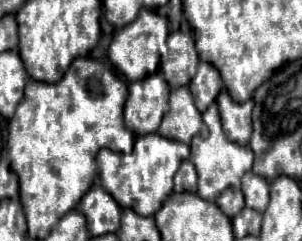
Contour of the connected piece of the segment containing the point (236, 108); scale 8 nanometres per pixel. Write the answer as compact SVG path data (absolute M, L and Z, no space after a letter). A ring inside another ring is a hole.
M221 89L219 97L217 97L217 105L219 105L219 113L221 113L221 125L223 131L227 135L229 141L239 143L239 145L247 145L249 137L251 137L251 109L253 109L253 101L245 101L245 103L235 103L227 89Z

